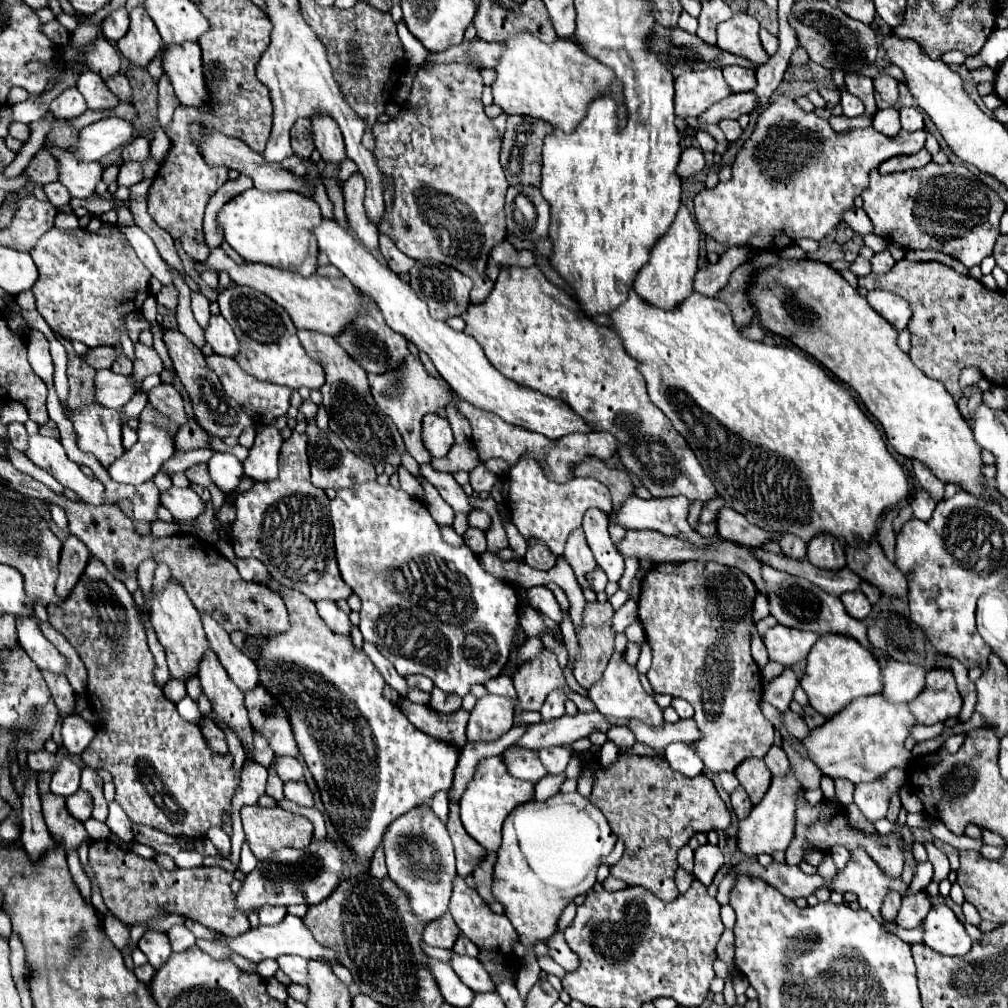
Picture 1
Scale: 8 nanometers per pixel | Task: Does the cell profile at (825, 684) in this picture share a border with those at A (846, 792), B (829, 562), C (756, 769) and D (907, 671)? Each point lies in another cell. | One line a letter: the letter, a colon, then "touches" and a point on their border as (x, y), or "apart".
A: apart
B: apart
C: apart
D: touches (881, 680)

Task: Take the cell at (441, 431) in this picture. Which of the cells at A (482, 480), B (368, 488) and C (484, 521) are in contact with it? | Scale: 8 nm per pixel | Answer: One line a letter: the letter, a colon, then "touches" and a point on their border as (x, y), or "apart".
A: apart
B: apart
C: apart

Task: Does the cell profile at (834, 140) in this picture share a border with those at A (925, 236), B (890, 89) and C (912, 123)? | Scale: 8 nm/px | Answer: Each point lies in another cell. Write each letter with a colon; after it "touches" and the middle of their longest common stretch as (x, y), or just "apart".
A: touches (868, 180)
B: apart
C: touches (912, 131)

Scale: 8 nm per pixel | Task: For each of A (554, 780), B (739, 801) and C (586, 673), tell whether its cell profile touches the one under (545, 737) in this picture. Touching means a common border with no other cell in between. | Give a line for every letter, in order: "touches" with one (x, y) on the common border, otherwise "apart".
A: apart
B: apart
C: apart

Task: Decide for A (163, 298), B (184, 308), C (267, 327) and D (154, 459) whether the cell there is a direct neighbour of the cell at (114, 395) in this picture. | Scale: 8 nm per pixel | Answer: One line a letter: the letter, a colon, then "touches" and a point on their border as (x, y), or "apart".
A: apart
B: apart
C: apart
D: apart

